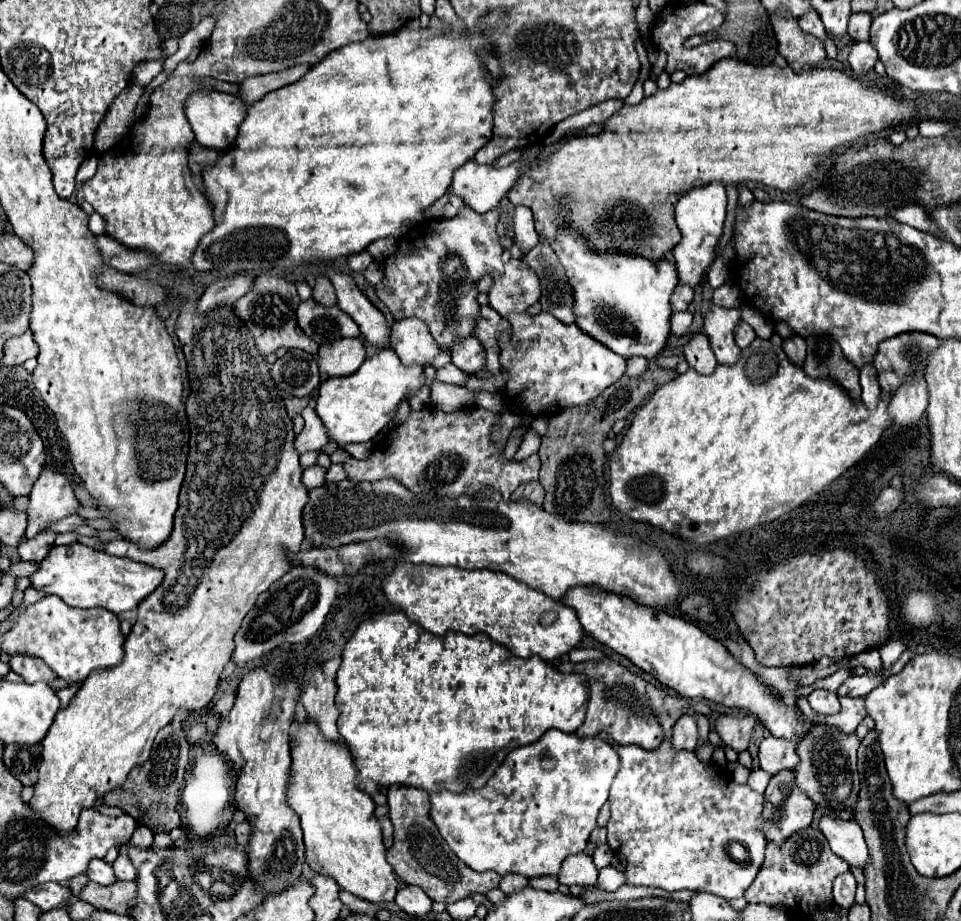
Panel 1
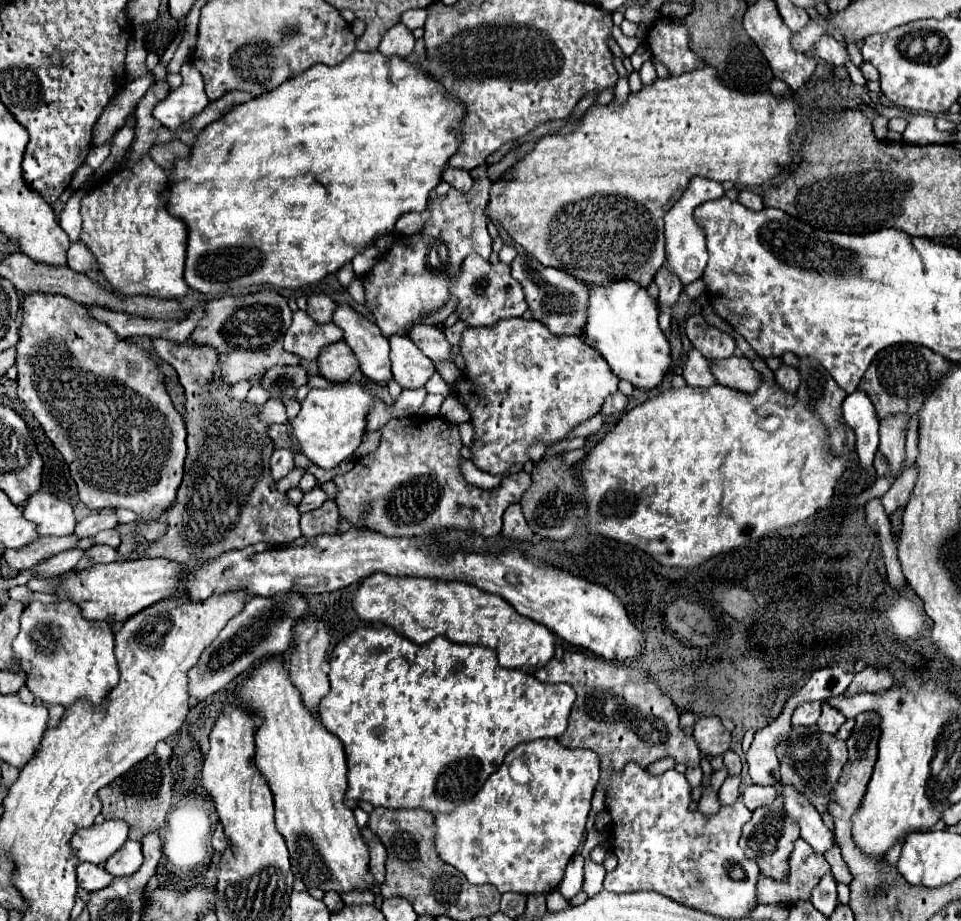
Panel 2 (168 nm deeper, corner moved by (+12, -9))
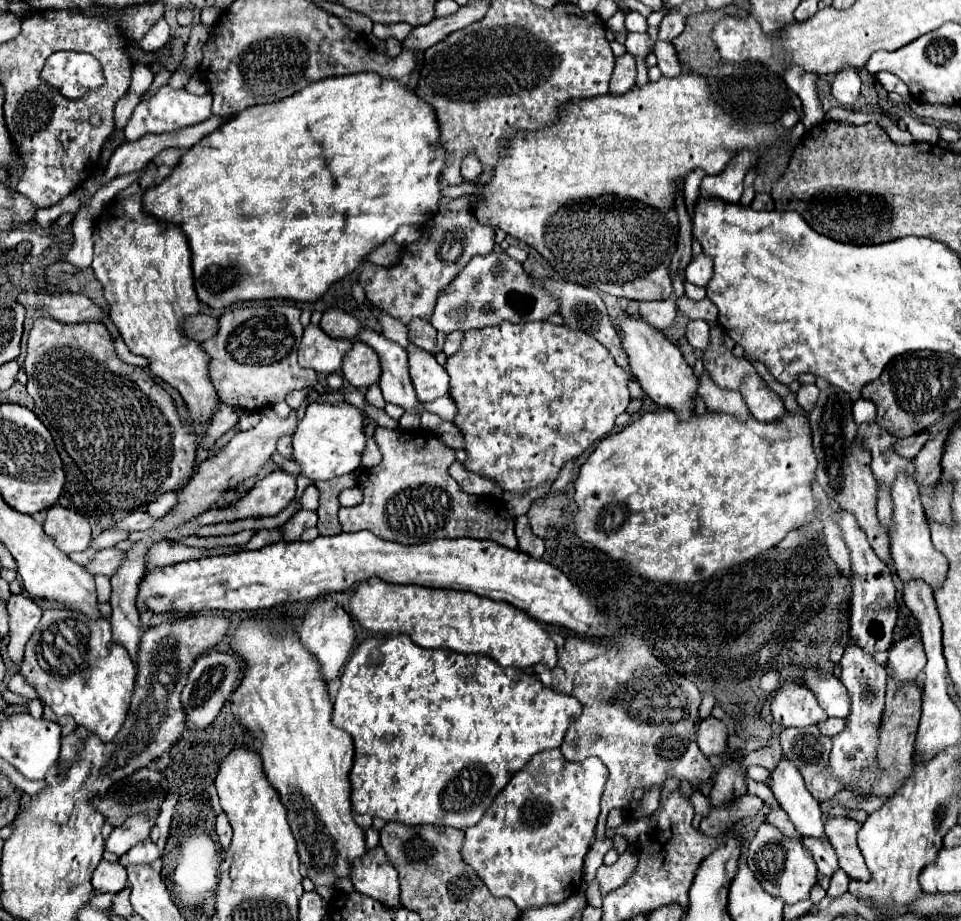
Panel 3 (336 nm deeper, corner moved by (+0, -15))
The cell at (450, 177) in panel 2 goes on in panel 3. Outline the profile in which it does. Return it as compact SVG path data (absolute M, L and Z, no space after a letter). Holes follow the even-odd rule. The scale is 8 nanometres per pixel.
M468 155L468 157L464 159L464 163L462 163L462 177L464 177L464 181L476 183L478 177L480 177L480 173L482 173L480 161L478 161L474 155Z

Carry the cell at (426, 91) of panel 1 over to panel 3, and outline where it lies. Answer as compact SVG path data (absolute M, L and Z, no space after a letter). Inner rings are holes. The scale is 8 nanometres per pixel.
M356 73L342 77L328 77L316 83L310 83L304 91L288 99L274 101L270 105L254 105L238 115L230 117L224 127L216 129L212 135L206 135L200 143L184 153L184 159L172 169L172 173L156 187L144 193L144 209L160 221L170 221L178 225L188 237L188 245L192 251L192 269L194 269L194 287L198 299L204 301L212 309L228 307L236 301L252 301L252 299L294 299L294 301L316 301L320 299L328 287L348 273L352 273L374 249L378 249L384 241L392 239L398 227L402 225L422 225L432 219L438 211L440 187L438 179L442 169L446 167L446 151L440 145L440 127L436 121L434 107L428 105L422 97L416 95L414 89L408 89L398 79L388 79L376 73Z

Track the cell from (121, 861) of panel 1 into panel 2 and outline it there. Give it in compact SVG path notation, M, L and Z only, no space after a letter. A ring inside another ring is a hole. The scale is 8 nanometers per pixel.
M128 839L108 861L106 861L106 871L114 877L124 877L132 875L140 869L142 865L142 845L140 841Z

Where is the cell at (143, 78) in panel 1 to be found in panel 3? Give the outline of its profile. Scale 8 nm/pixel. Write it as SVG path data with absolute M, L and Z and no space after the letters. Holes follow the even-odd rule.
M160 19L160 23L156 23L156 25L138 41L138 45L140 45L140 49L144 49L144 51L156 51L156 49L160 49L164 43L168 43L168 39L170 39L170 27L168 27L168 23L166 23L164 19Z

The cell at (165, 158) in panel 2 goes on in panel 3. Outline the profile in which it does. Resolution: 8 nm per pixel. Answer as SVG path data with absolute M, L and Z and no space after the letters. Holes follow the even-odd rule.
M164 149L160 155L156 155L154 163L156 165L168 165L168 167L174 169L178 165L178 161L180 161L182 155L184 155L182 149Z

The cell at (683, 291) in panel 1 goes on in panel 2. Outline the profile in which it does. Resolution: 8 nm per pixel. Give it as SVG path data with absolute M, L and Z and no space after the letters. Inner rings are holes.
M662 265L654 277L654 283L660 287L660 297L658 301L664 305L664 307L672 307L682 291L682 285L680 285L680 279L666 267Z

